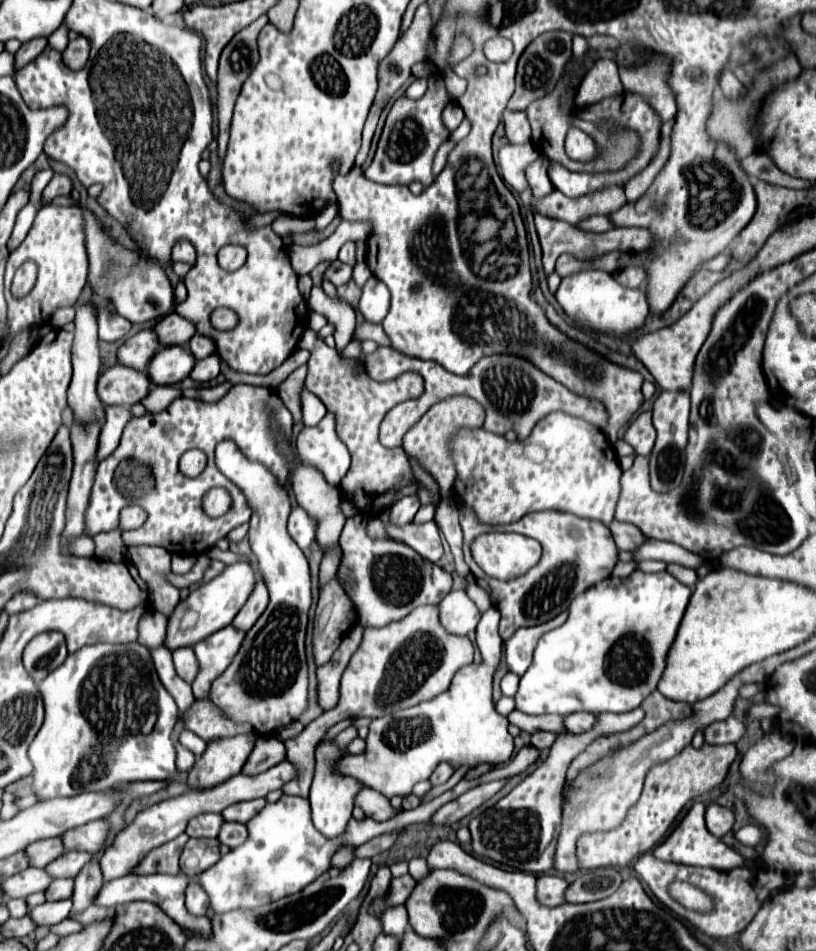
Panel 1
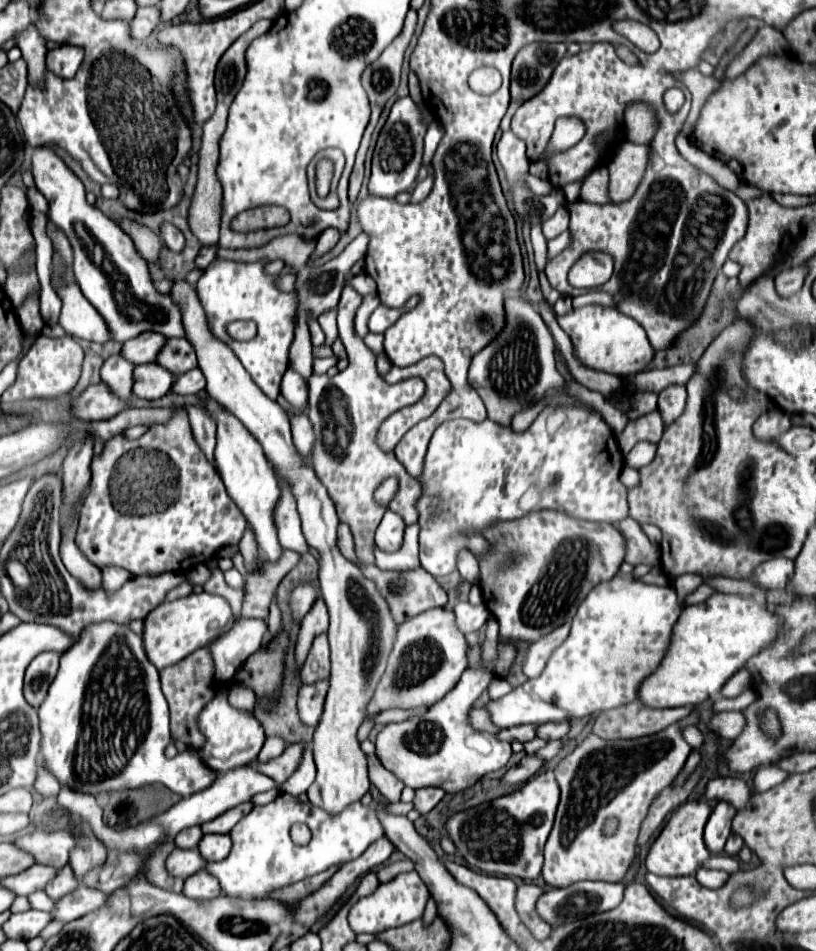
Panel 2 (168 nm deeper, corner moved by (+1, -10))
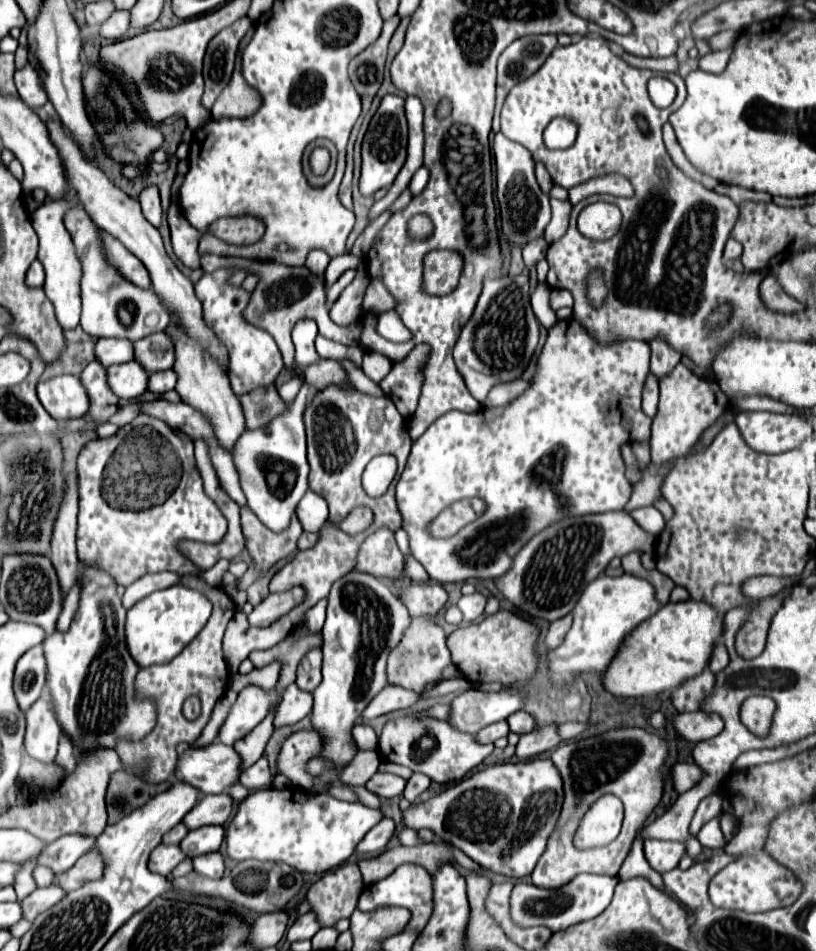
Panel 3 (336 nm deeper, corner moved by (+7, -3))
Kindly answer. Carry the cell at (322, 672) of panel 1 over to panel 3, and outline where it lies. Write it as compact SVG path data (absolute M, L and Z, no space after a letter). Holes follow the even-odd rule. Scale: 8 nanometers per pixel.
M294 683L286 687L278 707L274 709L274 727L294 725L300 719L308 717L312 711L312 695L306 691L300 691Z

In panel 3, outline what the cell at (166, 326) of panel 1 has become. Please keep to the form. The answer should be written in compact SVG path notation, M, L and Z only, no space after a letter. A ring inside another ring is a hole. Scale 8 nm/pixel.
M98 339L94 345L94 357L104 367L132 361L132 343L126 339Z

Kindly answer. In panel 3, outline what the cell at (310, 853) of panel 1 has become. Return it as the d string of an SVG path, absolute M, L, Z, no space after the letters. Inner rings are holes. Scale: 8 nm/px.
M288 785L284 791L262 789L240 803L236 817L228 827L226 855L238 861L244 857L282 861L302 873L322 875L328 869L342 865L380 819L382 813L378 809L338 801L328 793L312 795L292 785Z

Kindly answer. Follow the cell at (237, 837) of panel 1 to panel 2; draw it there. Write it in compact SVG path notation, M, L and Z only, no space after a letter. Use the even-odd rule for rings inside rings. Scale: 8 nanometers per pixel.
M206 834L206 838L202 838L202 846L198 846L198 850L200 850L202 858L206 858L206 862L216 862L230 854L232 840L228 834Z

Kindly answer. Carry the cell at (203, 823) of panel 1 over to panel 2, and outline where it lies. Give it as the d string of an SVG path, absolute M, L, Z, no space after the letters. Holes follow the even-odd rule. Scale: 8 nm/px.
M192 826L190 830L182 830L182 834L178 834L178 838L174 840L174 844L178 848L196 848L198 842L202 840L202 830L200 826Z

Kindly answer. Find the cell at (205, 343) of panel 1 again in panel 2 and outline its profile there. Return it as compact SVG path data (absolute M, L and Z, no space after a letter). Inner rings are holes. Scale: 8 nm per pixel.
M170 338L166 342L166 350L162 350L162 354L158 354L156 362L160 366L166 366L166 370L170 370L176 376L198 366L196 350L192 348L192 344L186 338Z

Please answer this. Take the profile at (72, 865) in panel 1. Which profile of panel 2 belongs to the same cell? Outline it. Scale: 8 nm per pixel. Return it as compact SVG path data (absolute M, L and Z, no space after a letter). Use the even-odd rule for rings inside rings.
M36 864L34 868L24 870L22 874L14 876L14 878L2 878L2 886L18 892L20 896L28 896L36 890L44 890L46 884L56 878L56 874L58 874L58 868Z

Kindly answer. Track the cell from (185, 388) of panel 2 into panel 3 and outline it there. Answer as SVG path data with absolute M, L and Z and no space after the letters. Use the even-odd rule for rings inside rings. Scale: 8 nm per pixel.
M172 369L150 373L150 377L148 377L148 391L156 393L156 395L174 389L174 385L176 385L176 373Z

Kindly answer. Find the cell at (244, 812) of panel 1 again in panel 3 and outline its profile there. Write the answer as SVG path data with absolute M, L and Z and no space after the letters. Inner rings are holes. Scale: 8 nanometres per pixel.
M226 793L206 795L196 807L182 819L188 829L198 829L204 825L222 825L232 811L232 799Z

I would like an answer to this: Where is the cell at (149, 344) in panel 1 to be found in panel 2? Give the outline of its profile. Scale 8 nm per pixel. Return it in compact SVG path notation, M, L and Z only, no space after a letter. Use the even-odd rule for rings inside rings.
M122 354L110 356L102 366L102 382L106 382L120 398L132 396L132 384L134 384L134 368L130 360L126 360Z

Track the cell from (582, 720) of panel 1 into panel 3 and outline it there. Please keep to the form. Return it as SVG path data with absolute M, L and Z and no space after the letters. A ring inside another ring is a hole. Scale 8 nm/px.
M516 711L508 717L508 727L512 733L518 733L518 735L524 735L528 731L532 731L536 725L534 725L534 717L528 715L526 711Z

